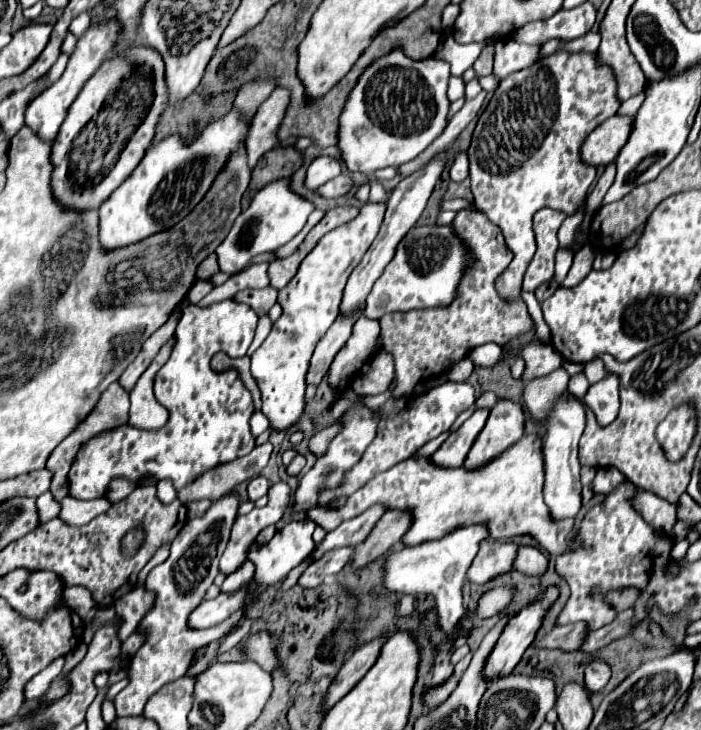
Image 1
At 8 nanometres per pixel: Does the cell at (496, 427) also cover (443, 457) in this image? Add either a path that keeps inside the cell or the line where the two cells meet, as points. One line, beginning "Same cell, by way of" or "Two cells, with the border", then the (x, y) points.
Two cells, with the border (464, 466), (465, 459), (473, 443), (475, 443), (479, 433), (481, 433), (486, 425), (490, 410)

